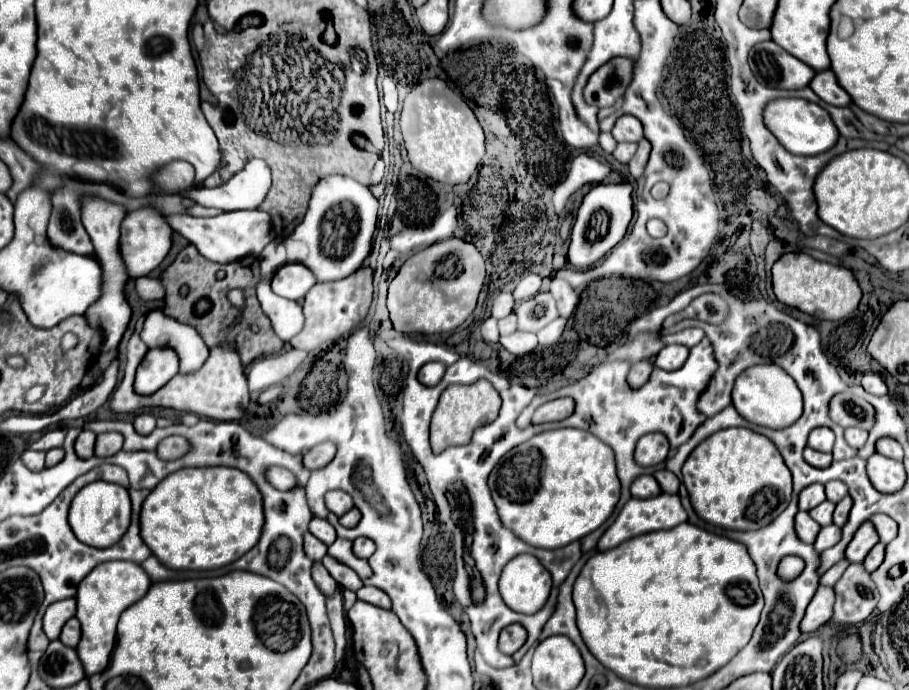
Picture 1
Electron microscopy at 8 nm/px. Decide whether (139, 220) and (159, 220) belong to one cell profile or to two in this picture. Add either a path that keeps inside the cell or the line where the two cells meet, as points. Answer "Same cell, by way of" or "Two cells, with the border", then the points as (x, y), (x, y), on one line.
Same cell, by way of (149, 220)

